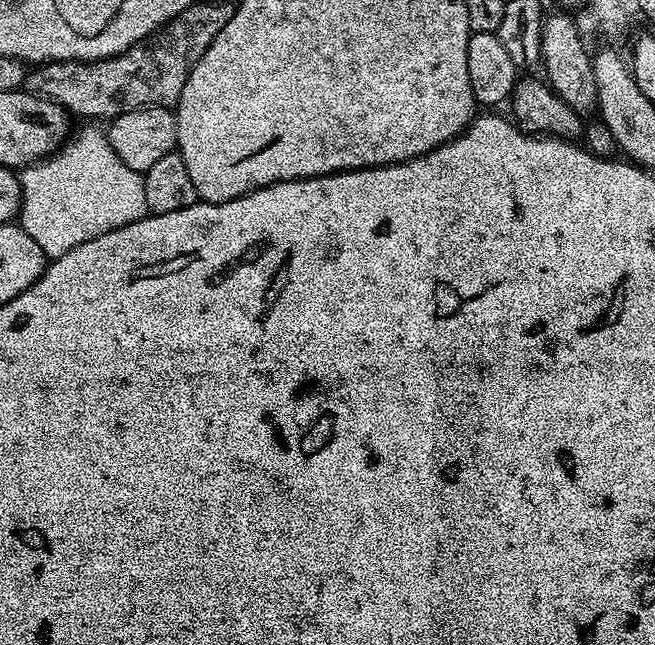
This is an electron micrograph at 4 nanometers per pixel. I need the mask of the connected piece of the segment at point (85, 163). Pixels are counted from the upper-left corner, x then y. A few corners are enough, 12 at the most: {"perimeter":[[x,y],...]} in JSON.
{"perimeter":[[103,127],[19,173],[45,257],[140,220],[143,175]]}

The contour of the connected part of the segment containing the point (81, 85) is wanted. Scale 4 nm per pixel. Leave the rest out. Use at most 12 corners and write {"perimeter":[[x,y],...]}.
{"perimeter":[[193,2],[155,38],[54,60],[23,91],[111,122],[172,108],[231,3]]}

